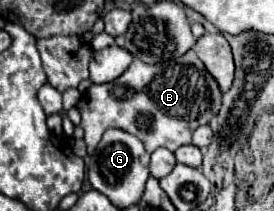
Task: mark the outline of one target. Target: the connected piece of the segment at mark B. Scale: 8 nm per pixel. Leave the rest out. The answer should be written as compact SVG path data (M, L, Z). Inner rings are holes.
M194 50L164 64L144 64L134 58L130 68L116 80L106 84L92 84L78 102L82 116L80 126L84 128L84 140L88 154L92 154L108 128L120 128L140 138L148 152L164 146L178 150L192 142L192 132L208 124L210 118L220 110L222 92L206 66L200 62Z

